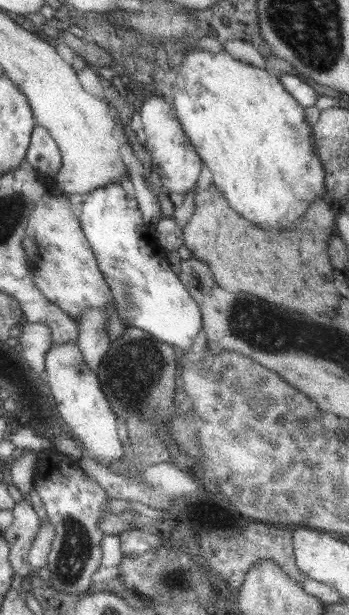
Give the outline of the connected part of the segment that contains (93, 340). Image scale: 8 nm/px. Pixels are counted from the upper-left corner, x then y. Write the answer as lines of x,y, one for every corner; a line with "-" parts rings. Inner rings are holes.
87,308
74,322
78,326
77,349
81,352
85,364
95,370
111,344
105,334
105,314
101,310

